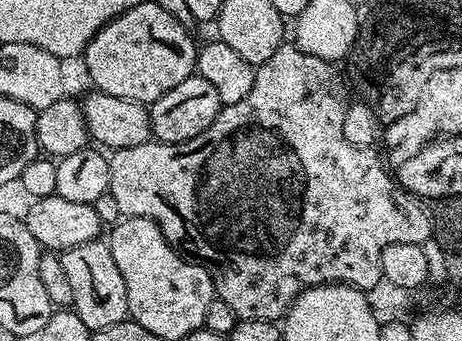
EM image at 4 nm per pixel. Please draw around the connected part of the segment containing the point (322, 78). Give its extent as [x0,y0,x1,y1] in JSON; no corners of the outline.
[109,42,430,321]

